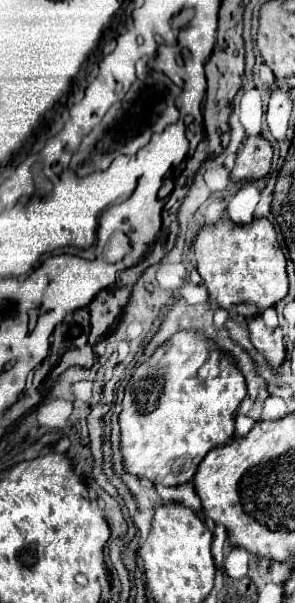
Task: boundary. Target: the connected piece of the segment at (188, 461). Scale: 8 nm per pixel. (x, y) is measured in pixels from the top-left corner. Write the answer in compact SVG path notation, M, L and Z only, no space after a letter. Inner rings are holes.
M177 332L143 362L125 386L119 414L121 456L125 472L147 478L153 484L179 486L193 478L199 462L211 448L223 446L233 438L235 412L245 398L245 378L233 358L201 332Z

